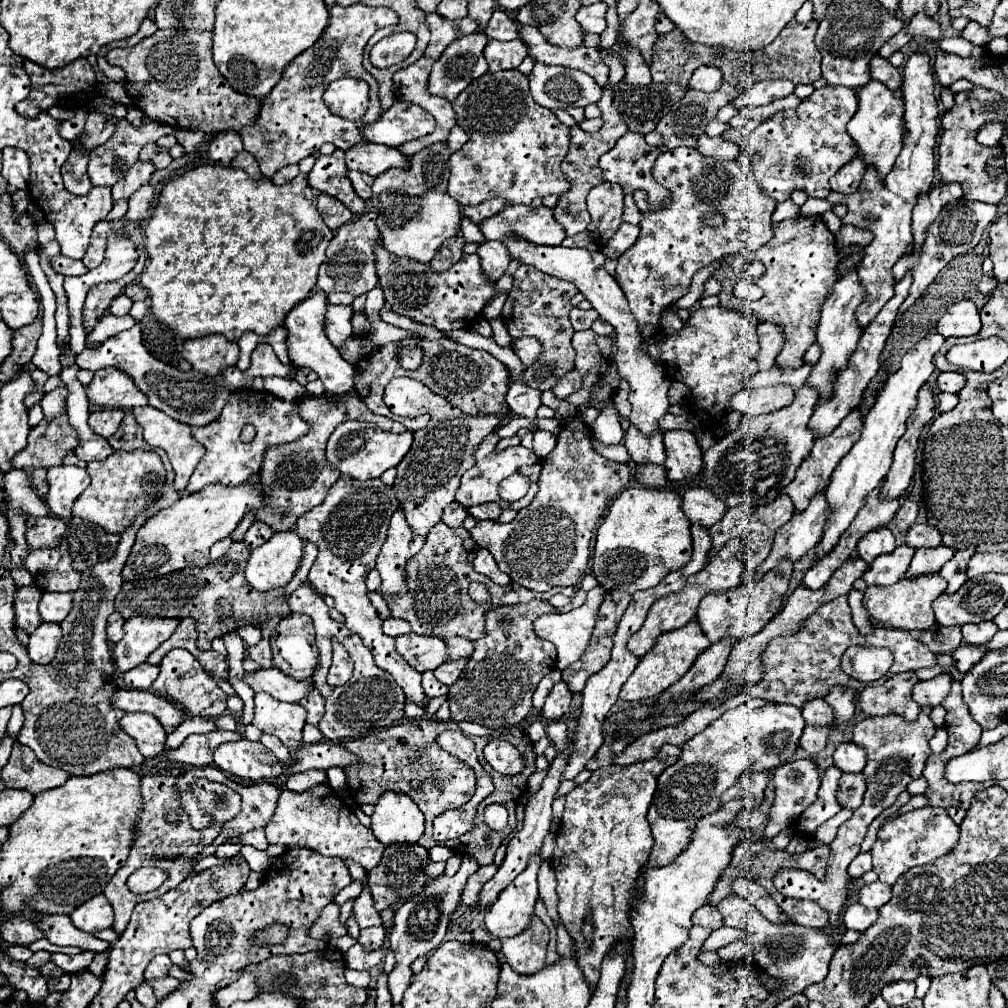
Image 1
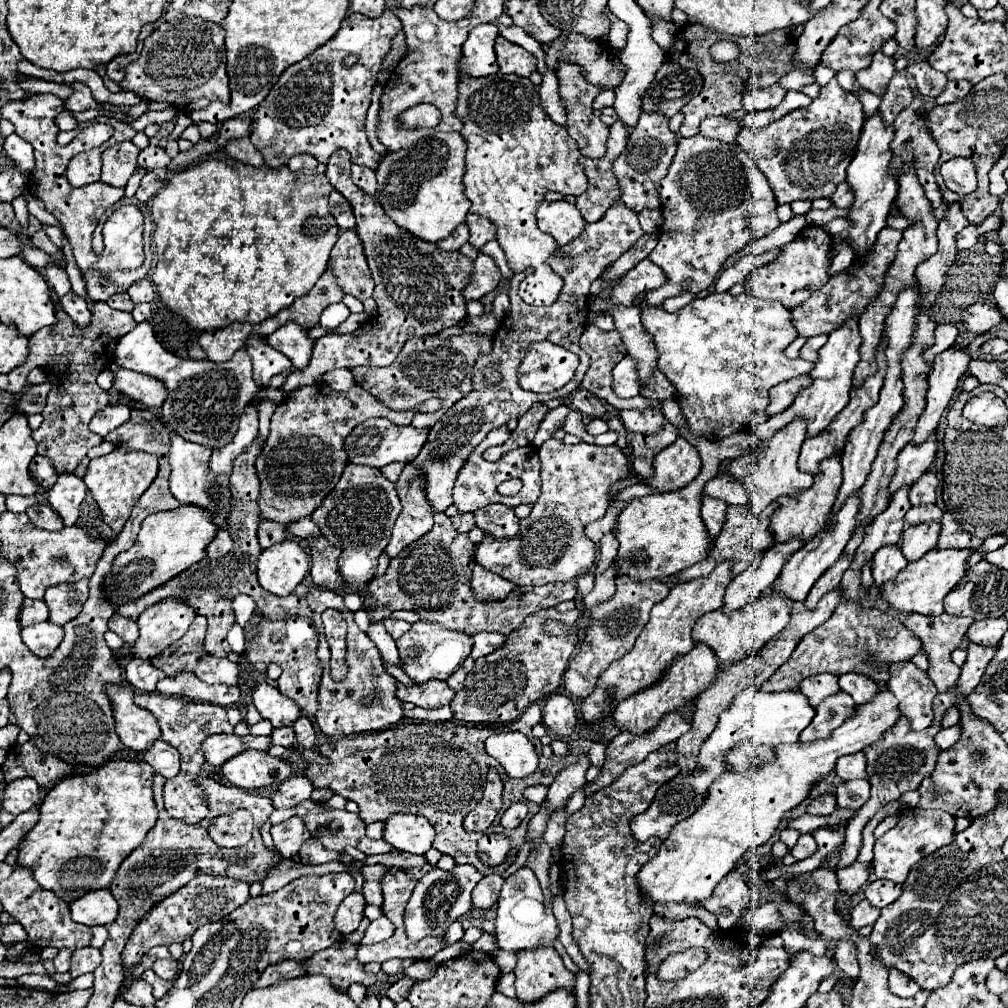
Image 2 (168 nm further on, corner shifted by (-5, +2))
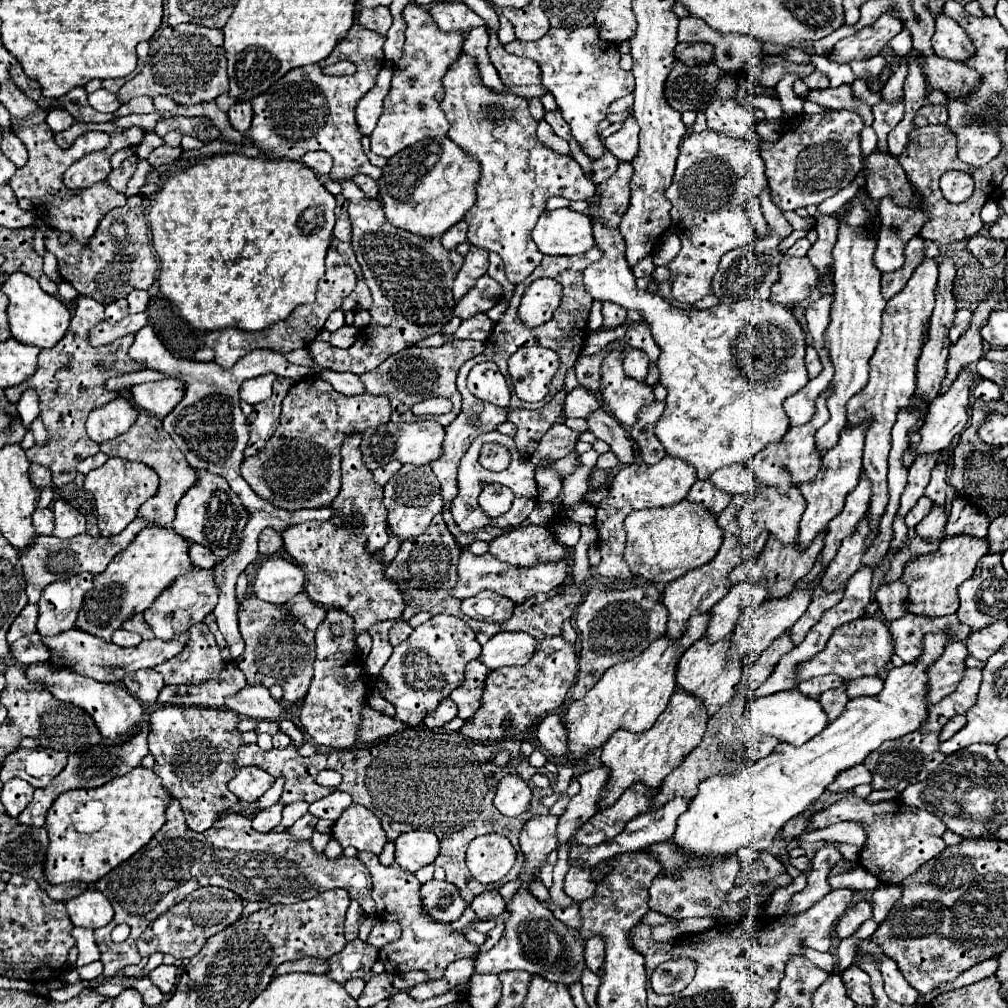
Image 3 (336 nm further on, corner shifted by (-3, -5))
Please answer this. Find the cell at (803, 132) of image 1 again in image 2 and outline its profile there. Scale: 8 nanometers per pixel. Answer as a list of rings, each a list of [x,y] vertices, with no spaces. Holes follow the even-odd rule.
[[[832,78],[820,88],[818,98],[810,106],[794,110],[766,128],[744,128],[736,142],[750,152],[760,170],[766,174],[778,204],[830,198],[836,186],[846,180],[846,168],[854,158],[854,144],[858,144],[862,120],[864,110],[860,100],[840,88],[840,84]]]

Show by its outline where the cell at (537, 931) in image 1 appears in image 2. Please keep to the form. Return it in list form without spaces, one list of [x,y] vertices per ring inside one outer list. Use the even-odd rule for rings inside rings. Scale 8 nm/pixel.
[[[538,948],[534,952],[518,952],[516,994],[524,1002],[536,1002],[542,996],[566,988],[574,992],[574,974],[568,972],[554,948]]]

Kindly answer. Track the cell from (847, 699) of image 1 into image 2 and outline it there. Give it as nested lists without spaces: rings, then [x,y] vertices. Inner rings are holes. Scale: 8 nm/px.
[[[842,674],[840,676],[840,690],[850,694],[856,704],[864,704],[866,700],[874,698],[874,692],[878,692],[878,684],[862,674]]]

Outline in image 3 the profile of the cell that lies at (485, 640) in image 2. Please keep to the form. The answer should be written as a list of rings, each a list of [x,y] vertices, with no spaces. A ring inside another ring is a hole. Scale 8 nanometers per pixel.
[[[498,633],[486,645],[482,645],[482,653],[478,657],[490,669],[498,669],[504,665],[524,665],[536,651],[536,639],[528,633]]]

